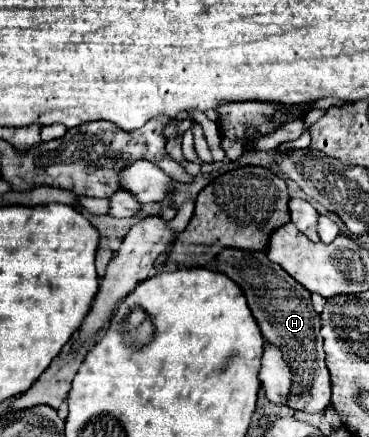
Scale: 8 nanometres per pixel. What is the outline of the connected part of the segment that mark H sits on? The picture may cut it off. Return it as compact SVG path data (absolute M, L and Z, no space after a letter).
M227 248L223 250L213 266L219 272L225 272L233 282L243 290L247 304L261 328L261 334L267 342L273 342L273 334L277 336L277 344L283 352L283 358L291 370L291 396L285 406L295 412L317 414L329 406L331 386L329 386L329 370L325 366L325 352L319 334L319 314L311 306L311 294L299 282L293 282L281 266L271 262L265 252L245 252Z

